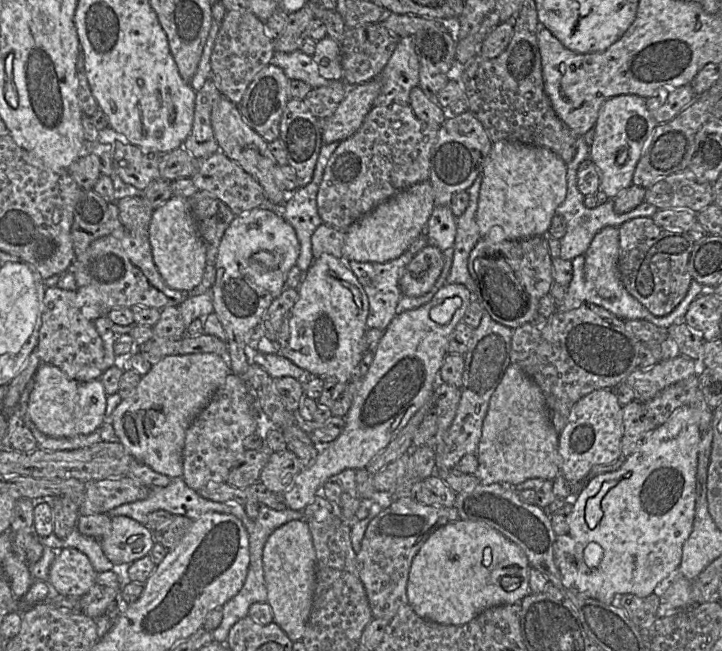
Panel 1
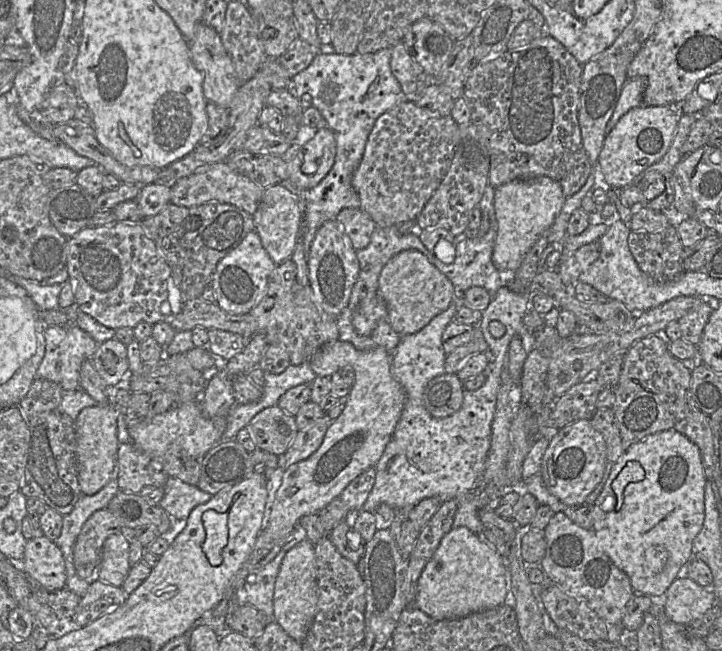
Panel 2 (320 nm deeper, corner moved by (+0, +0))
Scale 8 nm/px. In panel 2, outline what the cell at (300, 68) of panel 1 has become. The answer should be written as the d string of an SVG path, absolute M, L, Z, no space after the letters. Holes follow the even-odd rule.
M331 47L320 48L311 64L303 71L292 77L287 88L300 102L302 109L313 106L319 110L325 125L334 133L336 139L336 155L332 168L328 174L310 190L300 191L302 199L302 236L306 260L310 246L320 226L328 221L335 220L344 208L360 208L360 198L352 185L353 175L358 168L365 151L368 137L376 120L397 103L407 100L402 92L398 80L391 71L390 60L392 49L385 48L372 54L354 53L350 55L338 54ZM309 94L311 101L304 101L302 96Z

